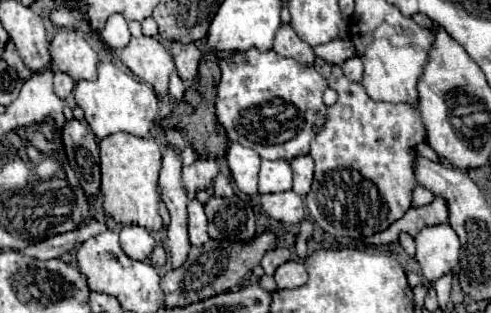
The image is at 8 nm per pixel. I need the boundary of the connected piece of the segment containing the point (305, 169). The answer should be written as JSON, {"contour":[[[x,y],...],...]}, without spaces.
{"contour":[[[297,156],[291,160],[293,168],[293,192],[305,196],[313,182],[313,158],[311,156]]]}

